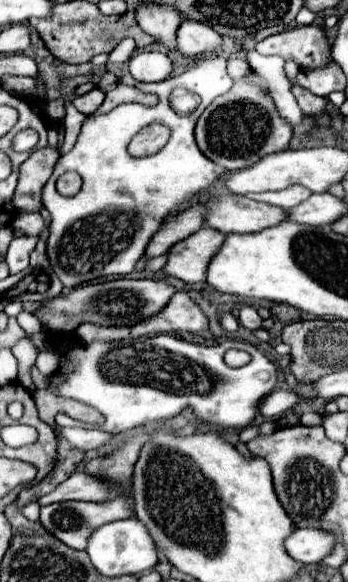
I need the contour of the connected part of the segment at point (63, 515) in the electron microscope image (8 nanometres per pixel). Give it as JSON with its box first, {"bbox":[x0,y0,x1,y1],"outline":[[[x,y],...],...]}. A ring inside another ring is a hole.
{"bbox":[40,497,130,549],"outline":[[[120,497],[118,501],[106,501],[106,503],[78,503],[78,501],[64,501],[64,503],[52,503],[40,509],[40,523],[42,527],[52,533],[54,537],[58,537],[62,543],[70,545],[72,549],[84,549],[86,547],[86,537],[98,529],[104,523],[116,521],[116,519],[126,519],[130,517],[130,499],[128,497]]]}

